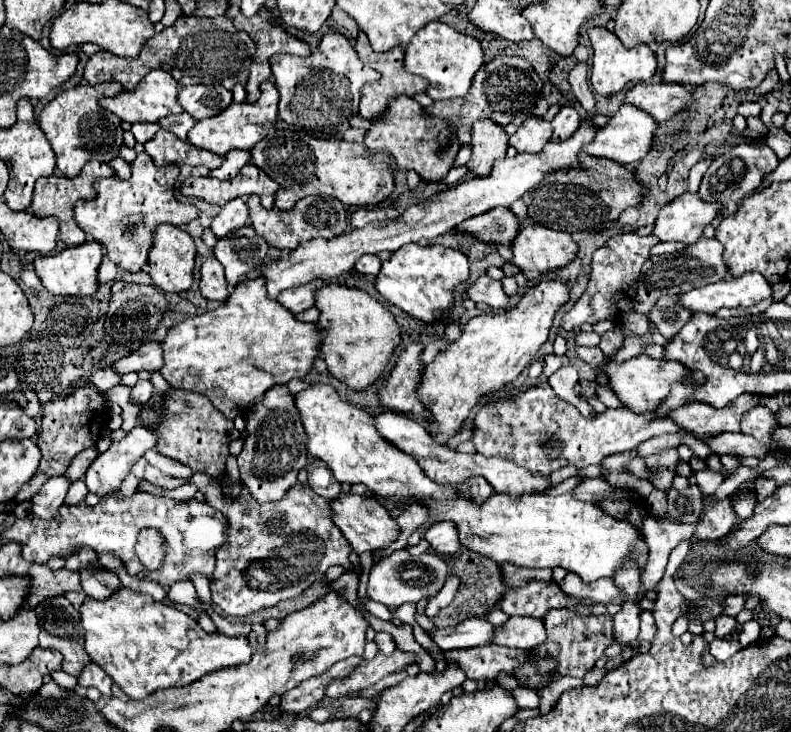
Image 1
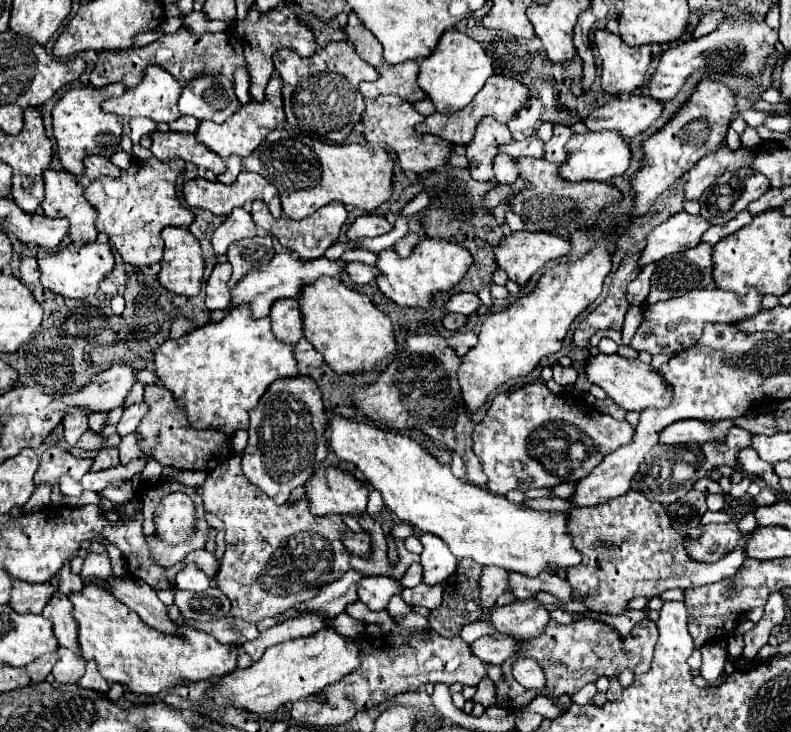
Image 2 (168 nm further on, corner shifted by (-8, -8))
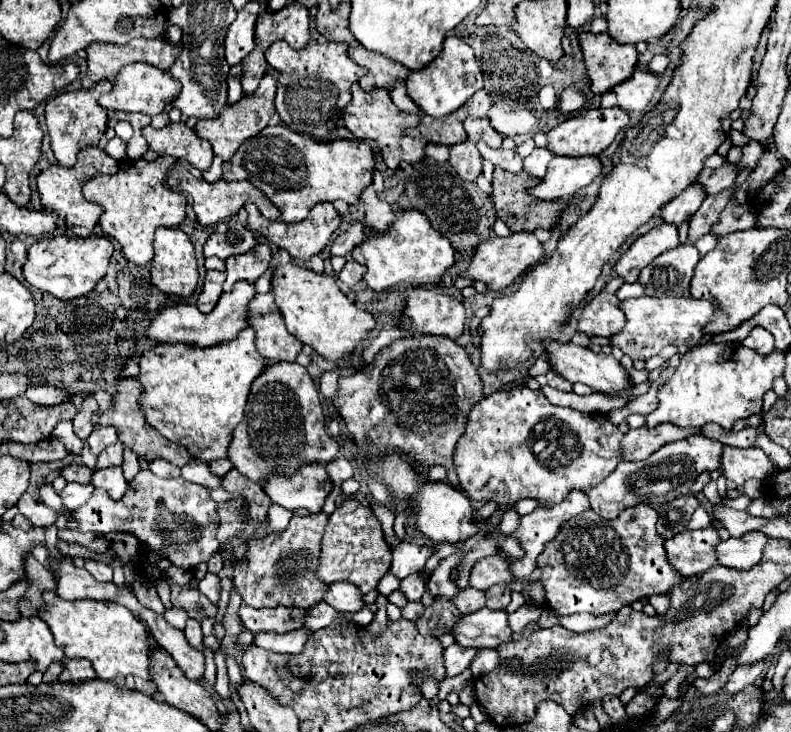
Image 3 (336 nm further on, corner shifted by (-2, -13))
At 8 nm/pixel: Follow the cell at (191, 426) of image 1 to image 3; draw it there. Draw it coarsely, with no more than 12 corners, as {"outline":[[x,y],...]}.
{"outline":[[119,382],[101,426],[147,462],[163,458],[185,466],[191,456],[147,424],[139,406],[141,384]]}

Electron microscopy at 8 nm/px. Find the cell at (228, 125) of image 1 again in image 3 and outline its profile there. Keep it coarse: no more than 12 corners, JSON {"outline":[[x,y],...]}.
{"outline":[[279,72],[195,132],[229,162],[275,116]]}

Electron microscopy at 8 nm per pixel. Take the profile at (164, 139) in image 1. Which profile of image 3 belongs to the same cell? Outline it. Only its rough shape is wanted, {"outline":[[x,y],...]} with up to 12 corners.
{"outline":[[173,122],[161,130],[143,128],[143,138],[159,156],[185,160],[209,170],[211,144]]}

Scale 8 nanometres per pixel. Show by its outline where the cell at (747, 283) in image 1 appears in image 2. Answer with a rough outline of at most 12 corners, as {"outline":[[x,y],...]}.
{"outline":[[695,289],[643,307],[635,351],[679,353],[703,323],[733,323],[761,307],[755,289]]}

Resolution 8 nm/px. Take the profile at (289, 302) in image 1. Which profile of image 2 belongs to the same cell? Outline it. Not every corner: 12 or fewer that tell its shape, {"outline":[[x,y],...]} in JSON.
{"outline":[[297,299],[271,305],[273,335],[297,345],[303,321]]}

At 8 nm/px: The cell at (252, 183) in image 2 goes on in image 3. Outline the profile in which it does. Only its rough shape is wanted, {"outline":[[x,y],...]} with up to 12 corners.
{"outline":[[175,164],[169,186],[193,198],[197,222],[211,226],[253,202],[267,220],[279,212],[253,184],[197,180]]}

